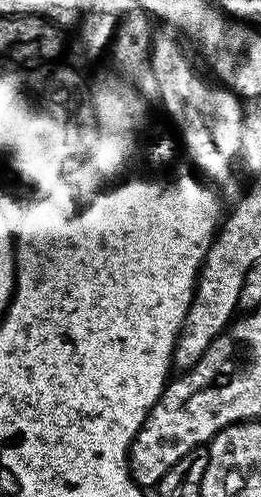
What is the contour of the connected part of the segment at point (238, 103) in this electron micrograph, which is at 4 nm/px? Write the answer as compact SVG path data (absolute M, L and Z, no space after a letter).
M162 30L159 36L157 33L150 41L150 65L158 87L156 96L157 99L162 99L167 114L174 119L174 124L182 135L182 144L190 155L189 163L207 181L222 180L229 174L234 160L236 164L242 146L244 104L229 88L213 88L190 65L189 58L182 53L176 39L178 38L169 31Z

